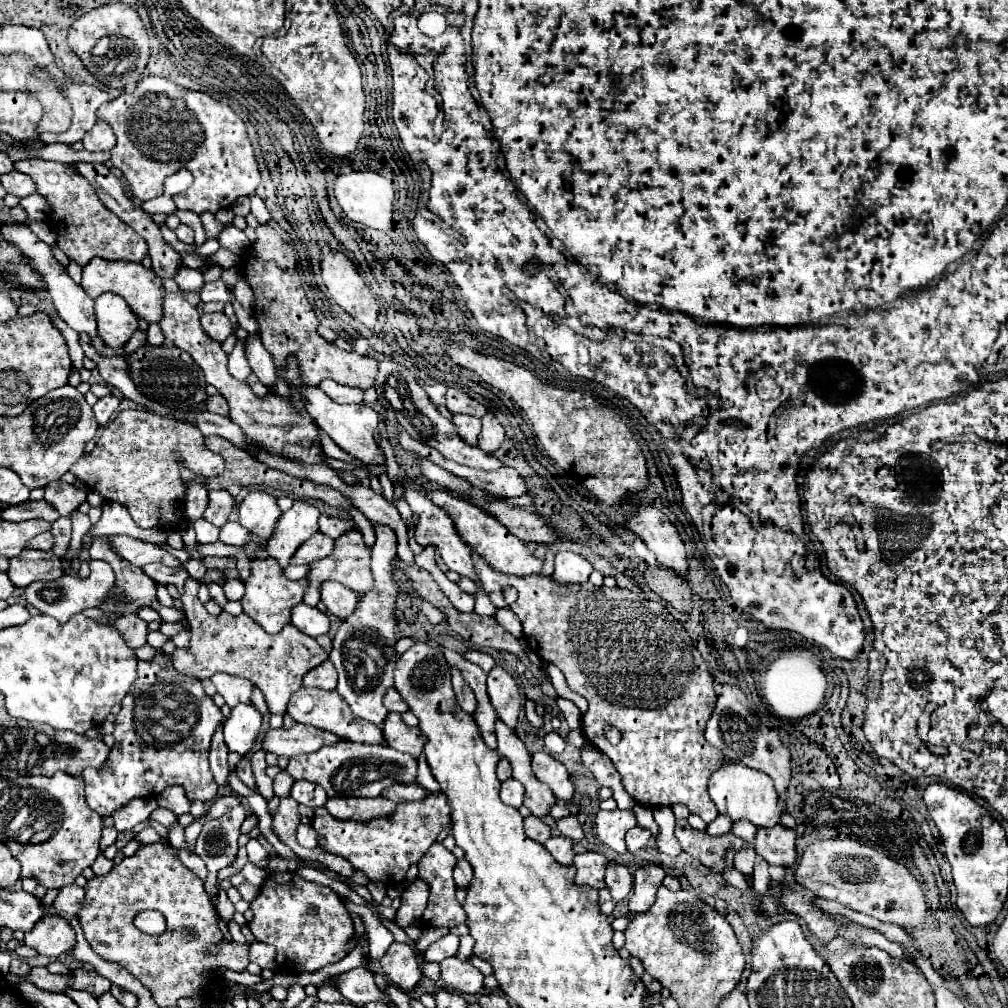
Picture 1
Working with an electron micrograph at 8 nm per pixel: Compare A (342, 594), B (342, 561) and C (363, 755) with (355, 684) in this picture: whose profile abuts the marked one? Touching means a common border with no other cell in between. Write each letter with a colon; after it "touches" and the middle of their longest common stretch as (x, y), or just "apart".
A: touches (355, 609)
B: touches (371, 573)
C: apart

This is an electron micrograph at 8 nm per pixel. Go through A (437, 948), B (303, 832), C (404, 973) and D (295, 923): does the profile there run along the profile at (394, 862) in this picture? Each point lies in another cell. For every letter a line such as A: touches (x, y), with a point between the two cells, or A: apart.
A: apart
B: touches (316, 836)
C: apart
D: apart

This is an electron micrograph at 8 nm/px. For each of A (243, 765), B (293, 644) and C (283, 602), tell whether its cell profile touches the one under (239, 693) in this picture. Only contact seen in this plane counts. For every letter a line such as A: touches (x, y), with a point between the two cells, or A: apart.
A: apart
B: touches (233, 675)
C: apart

